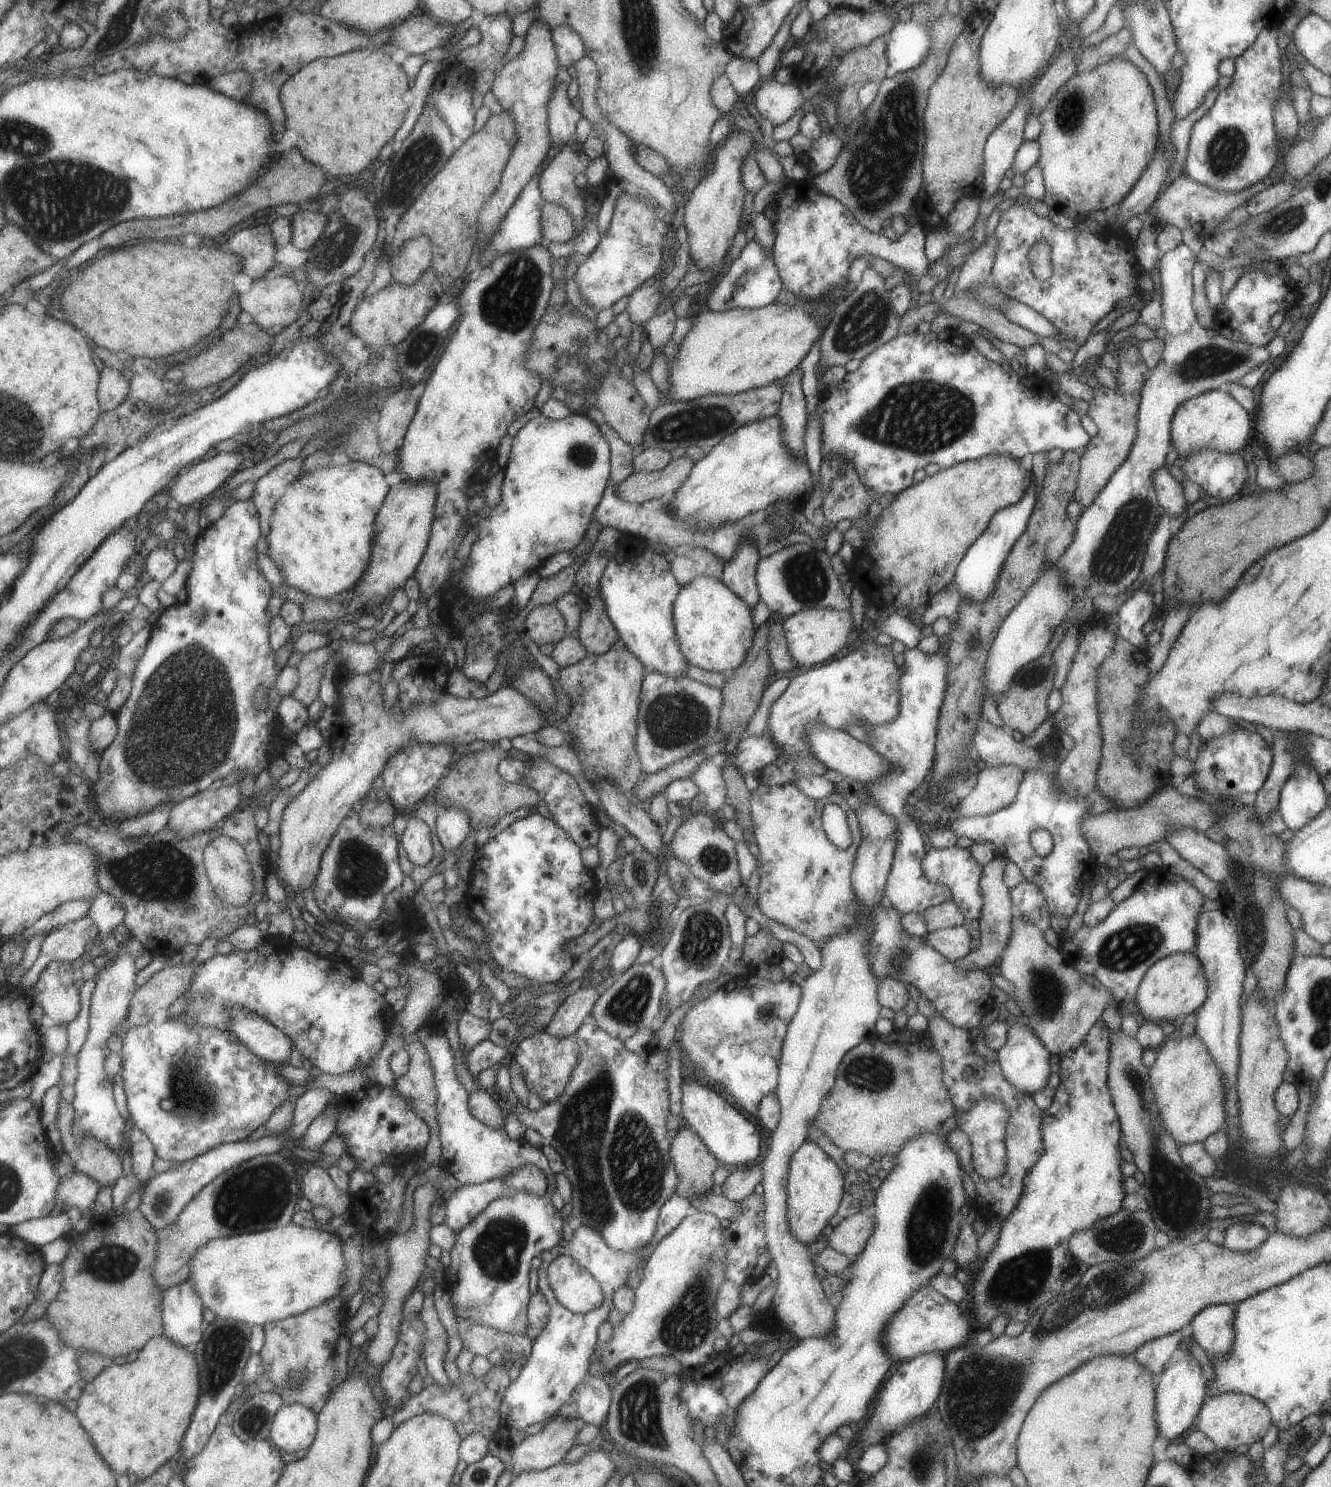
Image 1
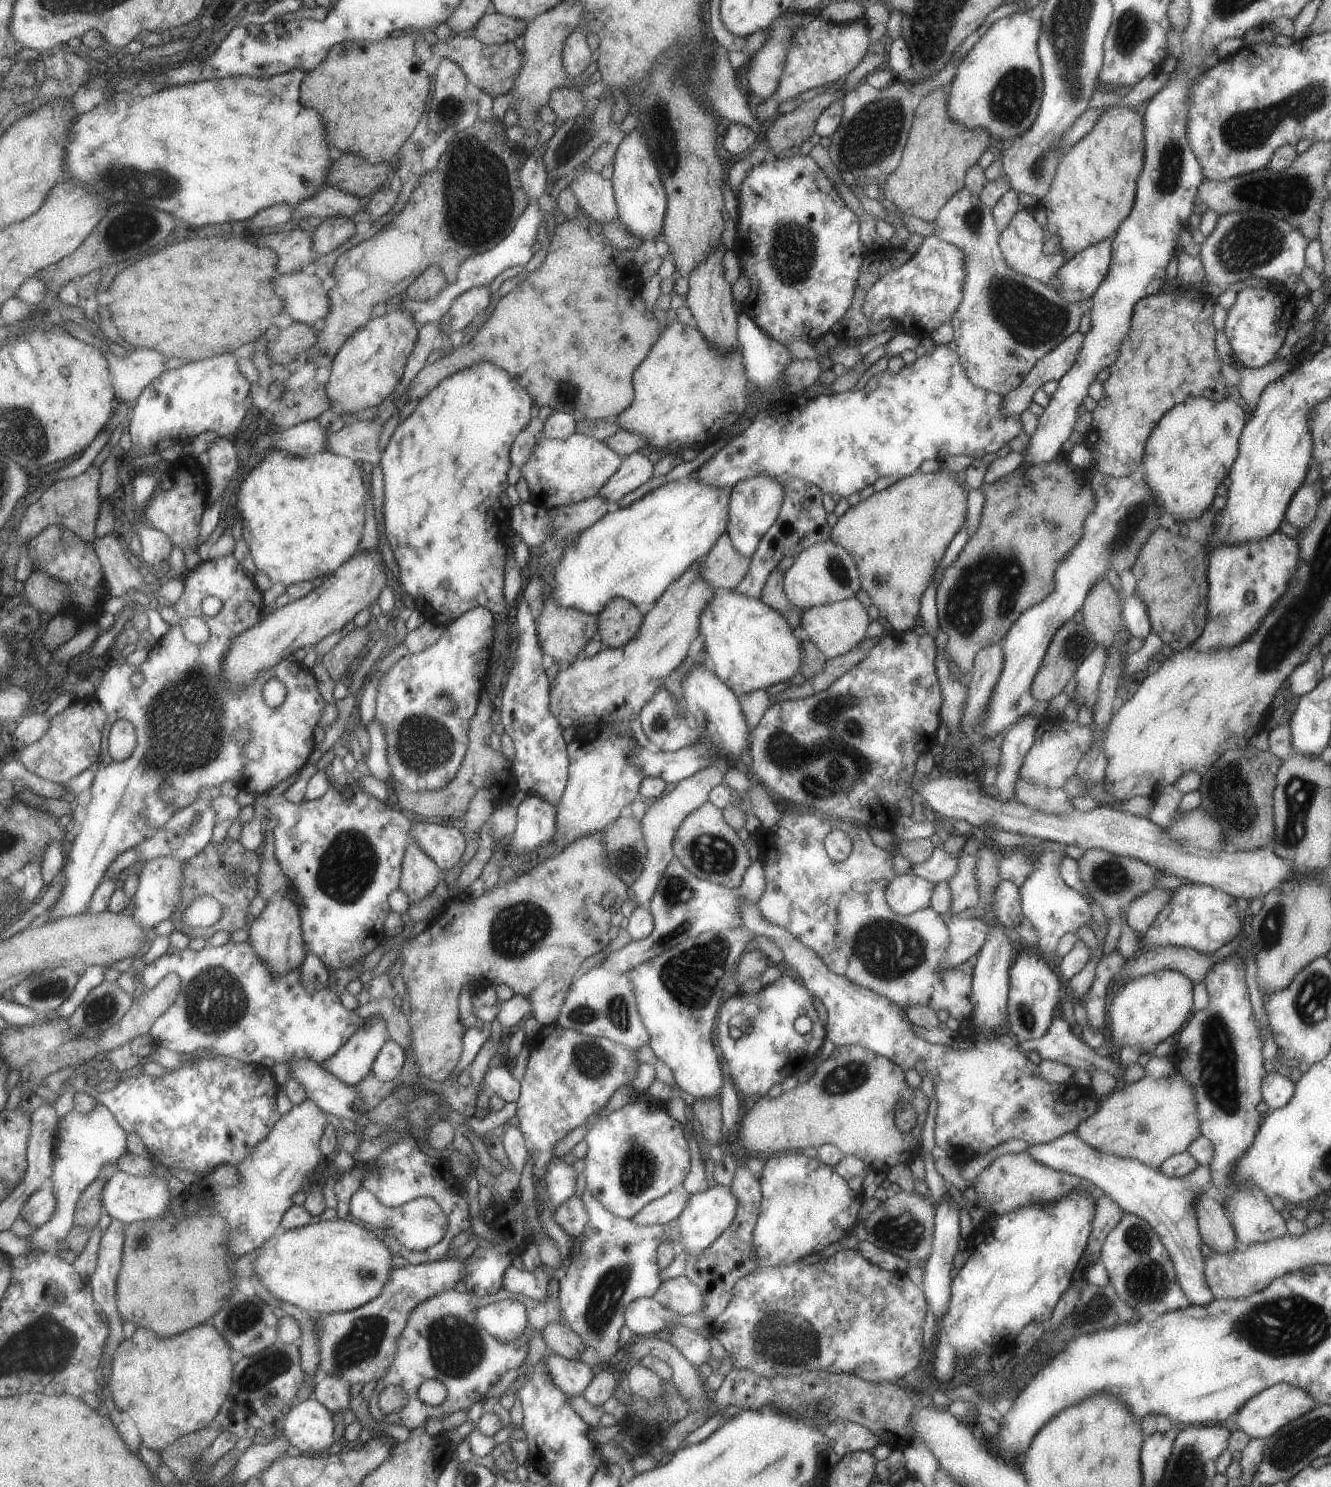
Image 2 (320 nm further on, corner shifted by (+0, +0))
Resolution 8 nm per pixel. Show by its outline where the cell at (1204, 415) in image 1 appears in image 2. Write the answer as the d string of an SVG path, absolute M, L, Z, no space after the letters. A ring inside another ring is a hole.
M1231 396L1218 402L1188 397L1159 418L1145 442L1140 471L1161 514L1186 522L1200 518L1210 508L1217 486L1237 458L1238 439L1247 415L1244 405L1236 404Z

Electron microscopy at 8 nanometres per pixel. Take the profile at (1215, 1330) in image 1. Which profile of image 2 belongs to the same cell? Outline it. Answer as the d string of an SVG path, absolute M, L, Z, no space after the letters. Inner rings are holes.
M1075 1132L1063 1134L1052 1142L1029 1145L1024 1152L1027 1152L1035 1162L1045 1164L1052 1170L1089 1180L1101 1192L1105 1192L1124 1213L1130 1213L1145 1220L1168 1253L1181 1292L1187 1296L1189 1304L1203 1306L1214 1299L1211 1288L1205 1282L1204 1257L1201 1256L1199 1249L1201 1238L1193 1210L1197 1196L1212 1193L1208 1166L1198 1164L1197 1168L1187 1176L1167 1178L1158 1169L1149 1168L1137 1160L1117 1158L1113 1154L1097 1152L1089 1148L1079 1136L1075 1136Z

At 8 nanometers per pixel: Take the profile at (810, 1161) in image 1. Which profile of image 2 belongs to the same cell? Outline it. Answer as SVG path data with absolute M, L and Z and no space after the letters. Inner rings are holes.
M780 1151L763 1164L758 1180L761 1202L753 1228L752 1244L758 1264L762 1267L783 1267L797 1263L803 1256L816 1254L825 1246L851 1234L853 1226L859 1222L857 1212L865 1200L861 1191L851 1190L833 1167L820 1162L819 1157L809 1158L800 1152Z

